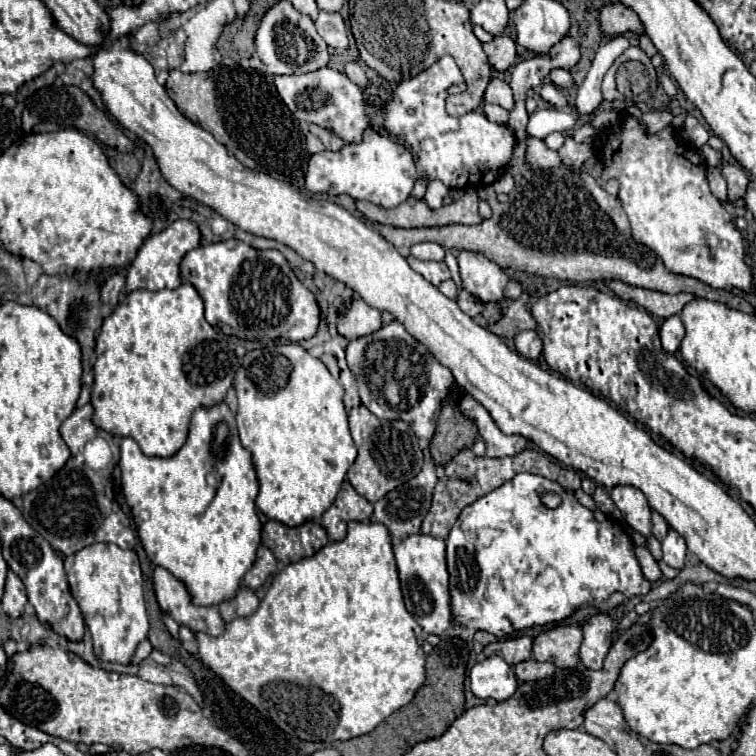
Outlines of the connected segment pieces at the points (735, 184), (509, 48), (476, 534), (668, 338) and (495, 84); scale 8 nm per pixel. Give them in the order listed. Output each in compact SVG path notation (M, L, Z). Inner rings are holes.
M720 164L718 168L720 168L722 176L728 182L728 196L730 196L730 200L744 198L744 192L746 192L746 186L748 186L746 170L740 164Z
M496 36L490 44L484 44L484 52L498 72L506 72L516 64L516 44L508 36Z
M516 474L512 480L504 482L504 484L498 486L498 488L494 488L494 492L488 492L486 496L474 500L474 504L468 504L468 506L460 512L454 528L450 530L450 534L448 534L448 538L446 538L446 564L448 564L448 574L450 574L450 584L448 584L448 588L450 588L450 612L452 612L454 624L464 626L464 628L472 628L472 630L486 630L486 632L494 634L496 638L506 638L508 634L514 634L514 632L518 632L518 630L522 630L522 628L532 628L532 626L544 626L544 624L550 624L550 622L560 622L560 620L564 620L566 616L570 616L576 608L586 606L586 604L598 606L600 602L608 600L612 592L618 592L618 590L624 592L624 594L630 598L630 596L646 594L646 592L652 588L650 582L642 576L640 564L638 564L638 560L636 560L636 556L634 556L634 542L632 542L632 538L626 534L626 530L624 530L618 522L612 522L612 520L608 520L608 518L606 518L606 520L596 520L594 512L588 510L588 508L584 508L584 506L574 498L572 492L566 492L558 482L546 480L546 478L536 476L536 474ZM546 492L556 492L556 494L560 494L560 496L562 496L562 504L560 504L558 508L548 508L548 506L544 506L540 498L542 498L542 494L546 494Z
M670 316L664 320L664 324L660 326L660 340L662 340L662 348L668 352L668 354L674 354L680 346L684 338L684 324L680 320L680 316Z
M502 78L490 80L490 84L486 88L486 94L484 94L484 100L492 102L492 104L498 104L498 106L502 106L506 110L512 110L512 106L514 106L512 90L510 90L508 82L502 80Z

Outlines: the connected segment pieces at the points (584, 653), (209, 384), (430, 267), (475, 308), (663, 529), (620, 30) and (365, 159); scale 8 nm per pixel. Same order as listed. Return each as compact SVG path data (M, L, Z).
M596 614L584 620L580 662L586 668L592 668L592 670L602 668L602 662L612 646L612 630L614 630L614 620L608 614Z
M180 284L178 288L174 290L158 290L158 292L150 292L150 290L134 290L130 292L118 306L116 310L104 318L102 322L102 332L100 336L96 338L96 362L94 362L94 386L92 386L92 406L94 406L94 424L110 434L118 434L118 436L132 436L140 450L146 454L146 456L160 456L160 458L166 458L166 456L172 456L176 454L182 444L186 442L186 436L188 436L188 424L190 424L190 416L196 408L200 406L214 406L218 404L220 400L224 400L226 396L226 390L232 386L232 380L234 380L234 368L232 368L232 352L228 348L228 342L226 342L226 336L216 332L214 326L210 326L204 318L204 304L202 304L202 298L198 296L196 288L192 284Z
M406 256L406 260L408 260L408 264L416 270L416 272L420 272L428 282L432 282L434 286L438 286L440 282L444 282L444 280L448 280L450 278L450 270L448 270L448 266L444 264L444 262L434 262L434 260L418 260L418 258L414 258L414 256Z
M462 290L460 298L458 298L458 306L460 306L468 316L476 316L476 314L480 314L480 312L482 312L482 308L484 308L484 304L482 304L482 302L478 302L474 296L470 296L470 298L468 298L466 290Z
M652 512L652 534L656 536L656 540L664 540L664 536L666 536L666 532L668 532L668 524L666 524L666 520L658 514L658 512Z
M622 2L604 4L600 8L600 32L604 36L618 36L626 32L634 34L646 34L642 28L642 22L638 20L638 14L632 8L626 8Z
M366 128L366 134L356 144L346 144L338 152L318 152L310 156L306 172L306 190L314 194L348 194L354 200L368 200L382 208L394 208L402 204L416 182L416 164L412 154L390 136L378 134L374 128Z

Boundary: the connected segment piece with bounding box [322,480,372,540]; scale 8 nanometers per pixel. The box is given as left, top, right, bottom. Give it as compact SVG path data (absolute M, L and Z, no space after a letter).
M344 480L334 504L322 514L322 526L326 528L330 540L342 540L346 536L346 524L350 520L368 522L370 516L372 504L362 498L348 480Z

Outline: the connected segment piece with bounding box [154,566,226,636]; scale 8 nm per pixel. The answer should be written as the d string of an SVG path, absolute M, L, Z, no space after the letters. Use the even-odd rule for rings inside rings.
M166 568L154 570L156 598L164 612L168 612L178 624L188 626L194 634L206 632L210 636L220 636L226 622L220 616L218 606L194 606L192 596L182 580L172 576Z

